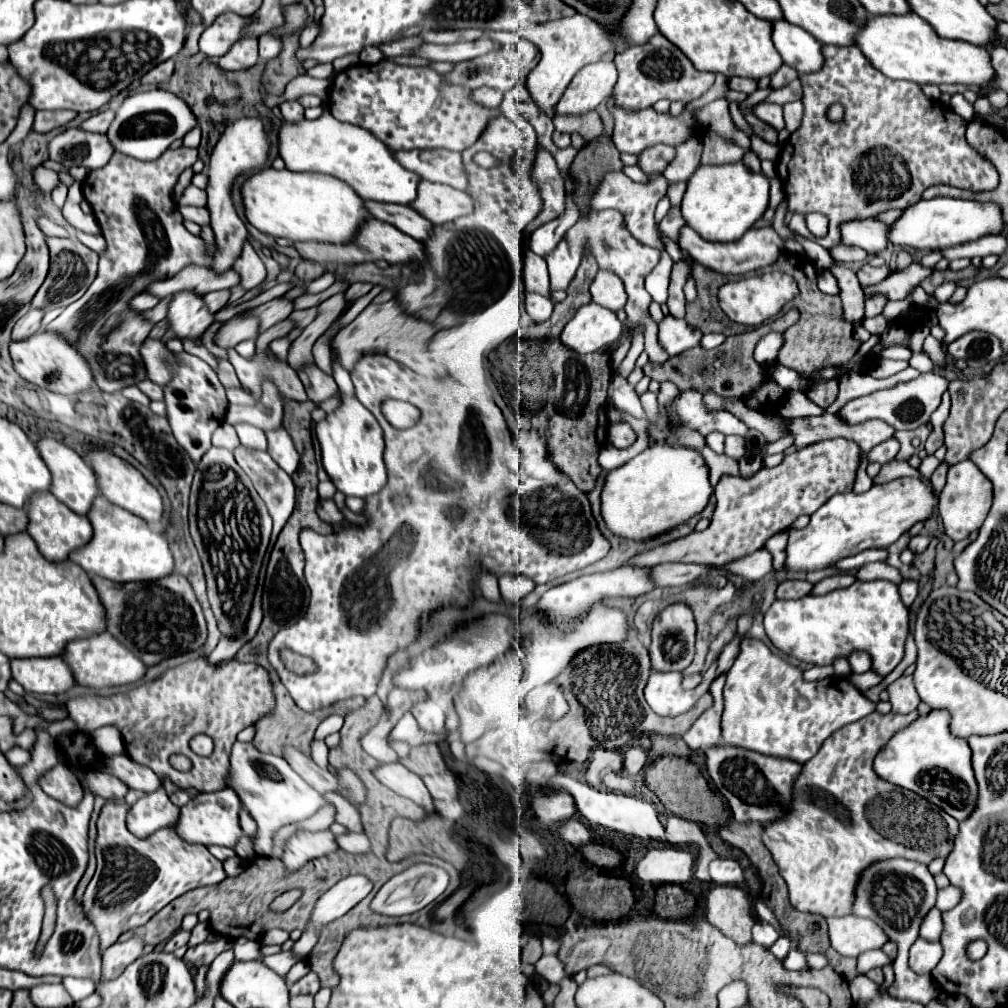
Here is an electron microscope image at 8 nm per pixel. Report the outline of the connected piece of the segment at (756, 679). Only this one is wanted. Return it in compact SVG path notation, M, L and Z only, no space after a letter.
M742 638L740 642L740 652L726 672L724 702L722 734L726 746L788 758L800 764L814 758L824 740L838 728L876 710L876 704L864 698L864 694L842 676L806 684L798 668L774 656L754 638Z

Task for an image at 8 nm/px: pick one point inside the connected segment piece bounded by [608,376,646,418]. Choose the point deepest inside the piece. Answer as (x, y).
(622, 394)

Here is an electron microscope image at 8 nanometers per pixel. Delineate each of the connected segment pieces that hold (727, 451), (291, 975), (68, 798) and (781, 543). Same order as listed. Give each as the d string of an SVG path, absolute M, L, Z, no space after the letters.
M730 435L725 437L724 453L726 456L737 460L739 463L740 458L747 452L746 443L743 437L737 435Z
M296 962L296 964L292 966L292 970L286 974L286 978L284 978L284 980L286 980L286 982L288 982L288 986L290 986L290 984L294 984L296 980L300 980L304 974L308 974L308 970L310 970L310 968L308 968L308 964L306 964L306 962Z
M54 766L46 774L42 774L38 778L38 786L54 800L70 806L74 806L82 798L82 786L66 766Z
M788 530L778 532L776 536L772 536L772 538L766 542L766 546L764 546L764 548L772 554L772 566L774 566L774 570L782 570L786 542L788 542Z

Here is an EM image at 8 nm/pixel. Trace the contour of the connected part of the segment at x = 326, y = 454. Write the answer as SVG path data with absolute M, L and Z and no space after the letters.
M350 384L350 396L342 400L342 408L334 414L328 414L324 422L316 424L316 436L322 448L322 466L334 486L344 496L358 496L368 498L378 494L386 482L386 464L384 464L384 438L382 428L374 414L360 404L356 398L354 386Z

